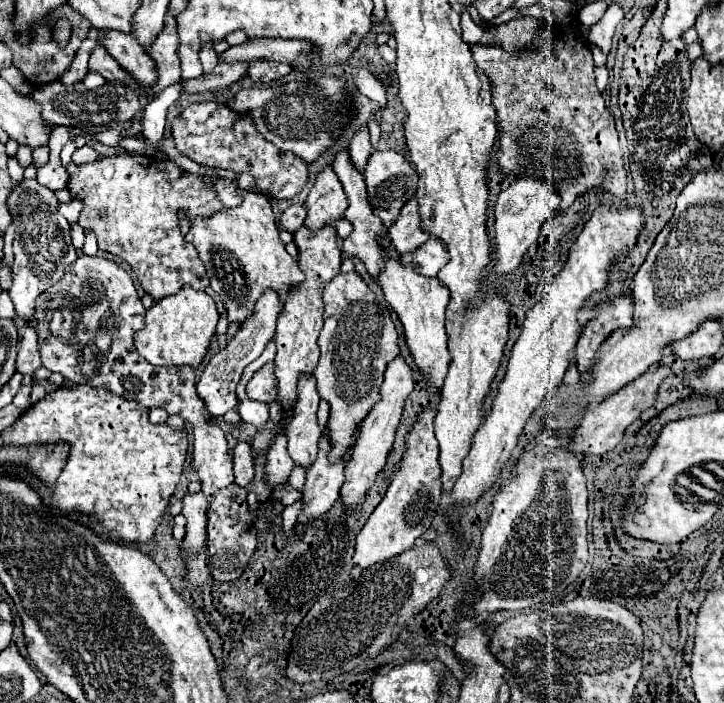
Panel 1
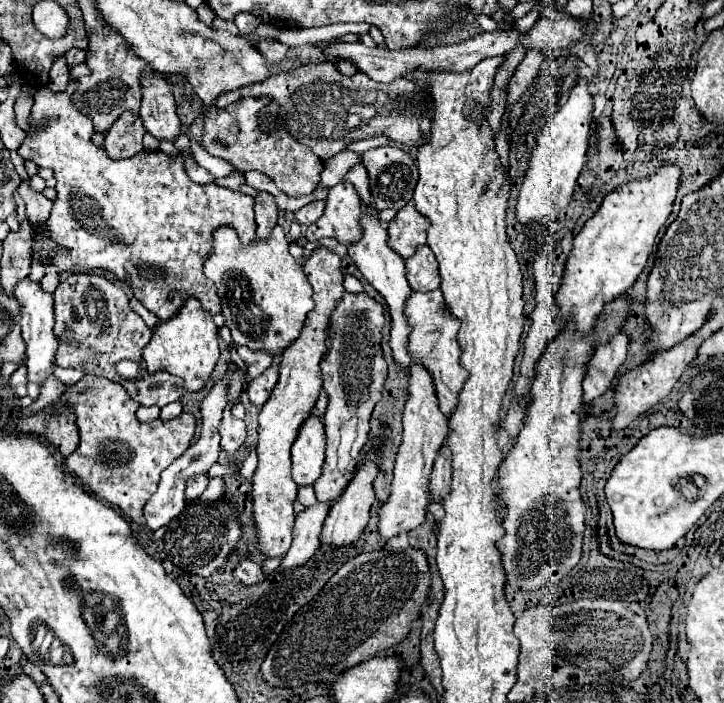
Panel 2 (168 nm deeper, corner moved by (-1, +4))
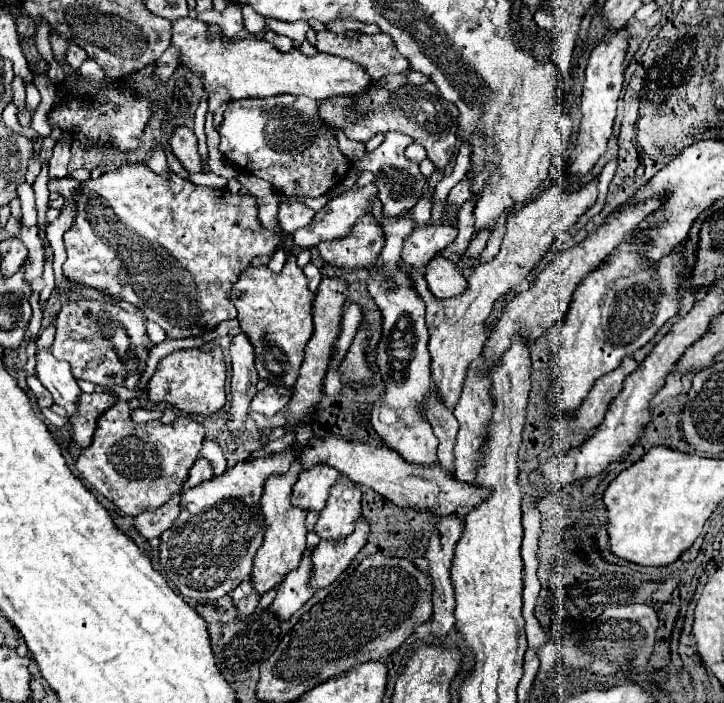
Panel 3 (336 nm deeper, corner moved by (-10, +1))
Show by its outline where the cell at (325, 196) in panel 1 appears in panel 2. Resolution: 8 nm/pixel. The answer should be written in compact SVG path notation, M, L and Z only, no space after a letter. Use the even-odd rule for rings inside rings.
M347 181L331 187L329 197L327 197L325 203L327 203L327 207L325 207L325 213L321 215L321 219L315 225L307 227L307 233L305 233L307 241L313 243L313 241L319 241L319 239L325 239L325 237L333 237L333 239L337 239L339 243L343 243L347 247L357 243L361 239L361 235L363 235L363 227L359 223L363 211L361 211L361 197L355 191L355 187L351 183L347 183Z

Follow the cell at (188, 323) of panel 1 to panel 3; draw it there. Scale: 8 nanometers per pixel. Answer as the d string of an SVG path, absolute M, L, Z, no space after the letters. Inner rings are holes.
M220 346L212 350L186 348L164 356L158 362L154 376L148 382L150 402L166 402L178 406L186 414L214 414L224 406L224 382L226 382L226 362Z

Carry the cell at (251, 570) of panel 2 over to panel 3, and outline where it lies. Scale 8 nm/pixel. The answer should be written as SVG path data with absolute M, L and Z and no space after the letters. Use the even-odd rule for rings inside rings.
M244 580L240 586L236 586L236 590L232 590L232 598L234 598L234 604L238 606L240 618L246 618L256 610L260 594L256 592L252 580Z

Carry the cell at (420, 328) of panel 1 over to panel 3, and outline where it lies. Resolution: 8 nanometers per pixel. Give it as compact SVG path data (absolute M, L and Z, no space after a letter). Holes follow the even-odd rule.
M470 366L464 376L464 386L462 386L462 396L460 402L454 408L454 416L460 424L458 432L458 442L454 448L456 456L456 480L460 482L472 482L476 476L476 450L480 450L480 442L484 442L484 422L492 418L492 402L488 402L488 378L480 374L476 366Z

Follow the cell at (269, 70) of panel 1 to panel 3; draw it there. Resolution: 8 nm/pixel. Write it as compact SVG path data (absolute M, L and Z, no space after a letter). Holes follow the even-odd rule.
M266 30L264 40L272 42L272 46L276 46L276 50L280 50L280 52L288 52L288 50L292 50L292 40L290 40L288 36L280 36L280 34L272 32L272 30Z

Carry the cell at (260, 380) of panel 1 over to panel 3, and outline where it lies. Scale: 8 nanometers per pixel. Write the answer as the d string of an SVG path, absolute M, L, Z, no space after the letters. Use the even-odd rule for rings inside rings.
M274 384L266 386L262 392L258 392L252 398L250 410L266 416L274 416L276 412L286 408L286 404L290 402L290 396L292 396L292 390L286 386L274 386Z

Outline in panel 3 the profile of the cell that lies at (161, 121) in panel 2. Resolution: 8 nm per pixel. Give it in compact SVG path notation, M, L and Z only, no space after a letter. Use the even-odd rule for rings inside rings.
M186 126L174 128L168 142L174 156L182 162L182 166L188 172L202 172L202 162L198 158L198 140L192 130L188 130Z

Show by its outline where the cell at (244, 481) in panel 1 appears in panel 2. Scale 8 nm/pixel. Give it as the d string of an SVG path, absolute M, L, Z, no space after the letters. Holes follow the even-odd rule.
M227 407L227 411L223 411L219 435L221 435L221 449L227 453L235 453L245 443L245 435L247 435L245 423L231 415L231 407Z

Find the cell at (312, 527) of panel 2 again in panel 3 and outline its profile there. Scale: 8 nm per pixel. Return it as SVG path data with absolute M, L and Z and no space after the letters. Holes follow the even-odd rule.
M304 550L300 566L284 576L284 580L278 586L278 594L270 608L280 616L280 620L288 620L306 600L312 598L314 590L310 586L310 580L314 576L312 566L312 550Z

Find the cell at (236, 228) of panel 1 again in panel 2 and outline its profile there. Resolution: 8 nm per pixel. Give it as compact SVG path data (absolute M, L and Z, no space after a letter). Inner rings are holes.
M279 225L273 227L267 241L257 239L251 245L243 245L231 227L221 227L219 231L215 231L213 253L207 257L205 275L215 283L217 295L221 297L221 313L227 319L227 327L231 329L233 341L237 345L249 347L251 351L267 351L273 357L281 357L281 351L285 351L299 337L303 321L313 307L311 285L301 269L301 263L289 253L289 241Z

